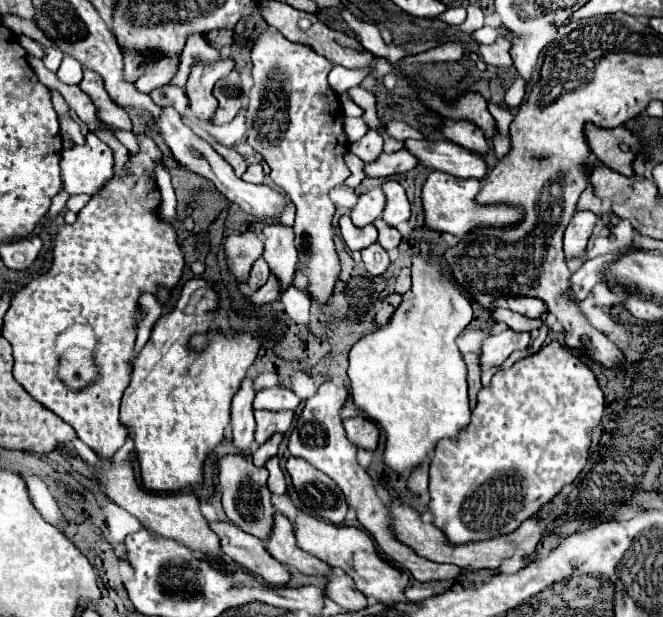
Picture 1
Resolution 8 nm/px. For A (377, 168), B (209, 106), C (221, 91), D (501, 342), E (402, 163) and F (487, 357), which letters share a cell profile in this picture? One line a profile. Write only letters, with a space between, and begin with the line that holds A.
A E
B
C
D F

